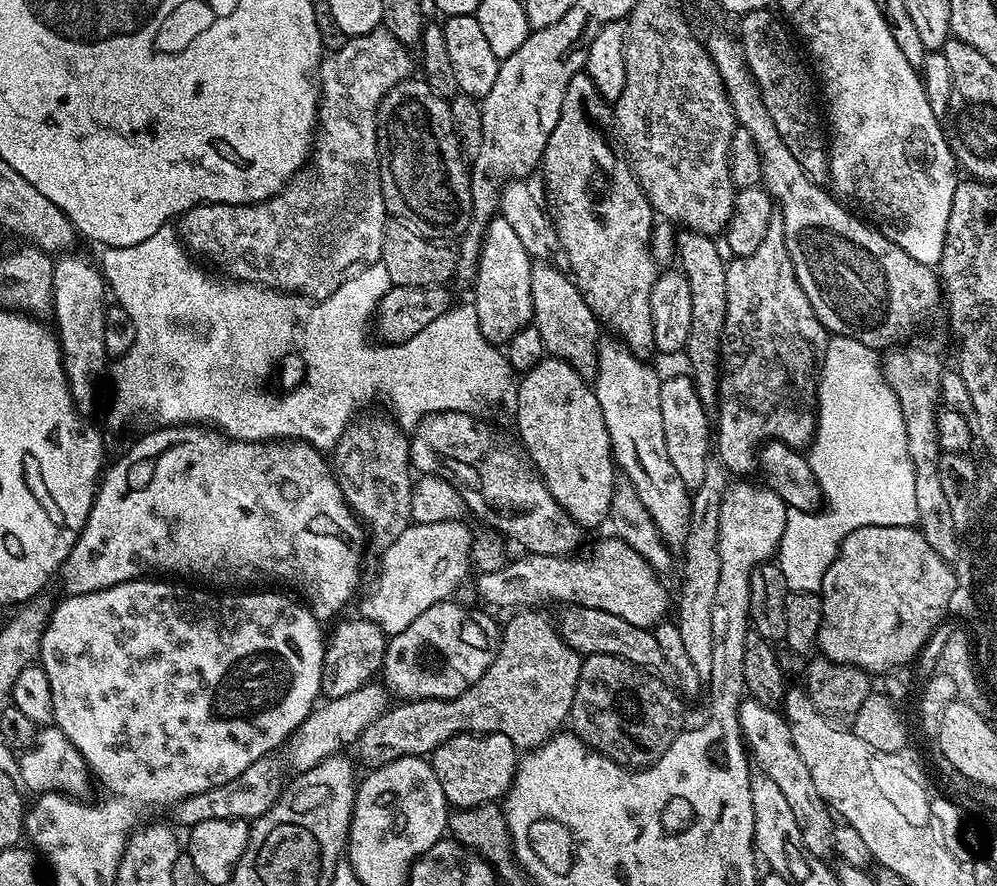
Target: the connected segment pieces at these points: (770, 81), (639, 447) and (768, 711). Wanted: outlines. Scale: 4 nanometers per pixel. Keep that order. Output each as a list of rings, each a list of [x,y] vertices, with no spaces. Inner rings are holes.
[[[767,8],[741,15],[738,20],[738,43],[744,50],[748,69],[756,79],[762,102],[766,110],[770,110],[770,118],[774,118],[774,126],[778,126],[782,142],[786,142],[786,150],[790,150],[790,154],[798,158],[798,166],[806,170],[812,181],[823,185],[828,180],[828,150],[822,116],[821,113],[820,116],[816,113],[816,104],[811,96],[812,84],[808,81],[808,72],[804,69],[791,38],[788,37],[789,29],[781,23],[778,16],[776,21],[775,15],[777,16],[775,11]]]
[[[605,339],[596,354],[594,391],[598,406],[602,406],[602,418],[606,418],[606,430],[612,443],[612,458],[617,469],[622,473],[623,479],[634,486],[642,506],[646,506],[650,518],[654,518],[654,526],[658,526],[661,540],[669,546],[680,546],[683,545],[690,526],[692,497],[682,478],[678,478],[678,470],[674,470],[670,454],[666,454],[666,430],[662,430],[661,377],[656,376],[655,370],[648,363],[647,359],[635,356],[615,339]]]
[[[751,698],[739,701],[737,720],[740,723],[740,734],[755,767],[767,774],[771,781],[782,790],[782,795],[786,798],[786,802],[790,805],[790,810],[798,822],[798,830],[802,830],[802,842],[806,842],[810,854],[821,858],[831,857],[834,816],[818,794],[818,790],[814,790],[810,772],[806,770],[806,764],[799,757],[798,750],[794,750],[788,721],[775,707],[759,704]]]

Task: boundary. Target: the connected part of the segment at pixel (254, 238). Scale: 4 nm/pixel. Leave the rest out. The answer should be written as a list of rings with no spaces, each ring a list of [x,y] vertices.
[[[378,27],[373,32],[367,32],[361,36],[353,36],[343,41],[345,44],[341,48],[336,48],[332,53],[325,55],[320,61],[318,69],[318,99],[320,101],[320,111],[318,113],[318,127],[314,137],[314,143],[310,153],[310,168],[314,171],[309,176],[300,174],[295,177],[293,183],[287,184],[277,196],[272,196],[269,200],[263,200],[257,204],[197,204],[191,208],[178,220],[178,235],[185,248],[192,253],[193,257],[207,262],[209,265],[220,264],[219,271],[235,278],[240,282],[251,282],[265,288],[278,288],[282,292],[299,294],[313,302],[326,299],[342,282],[348,279],[350,274],[355,274],[361,268],[367,268],[369,264],[375,264],[382,254],[382,234],[384,227],[389,222],[388,207],[382,194],[382,178],[380,177],[380,154],[376,151],[376,111],[382,102],[382,98],[389,92],[395,84],[409,79],[412,72],[412,56],[405,45],[398,42],[383,27]]]

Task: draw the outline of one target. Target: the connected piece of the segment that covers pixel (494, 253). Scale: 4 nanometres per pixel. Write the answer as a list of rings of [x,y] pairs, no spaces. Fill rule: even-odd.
[[[499,214],[491,217],[487,221],[488,229],[482,232],[480,242],[480,261],[476,271],[474,289],[476,288],[476,313],[478,314],[478,326],[486,339],[494,345],[504,346],[508,341],[518,334],[518,330],[529,327],[534,320],[534,302],[530,298],[530,270],[533,259],[528,255],[526,246],[518,239],[518,234],[510,227],[510,222],[502,218]]]

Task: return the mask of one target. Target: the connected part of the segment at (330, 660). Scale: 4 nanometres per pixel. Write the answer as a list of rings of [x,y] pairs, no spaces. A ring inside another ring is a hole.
[[[363,618],[355,619],[344,620],[332,633],[327,633],[320,679],[320,696],[325,701],[354,694],[354,690],[369,683],[375,677],[372,675],[383,669],[389,637],[385,636],[379,624]]]

